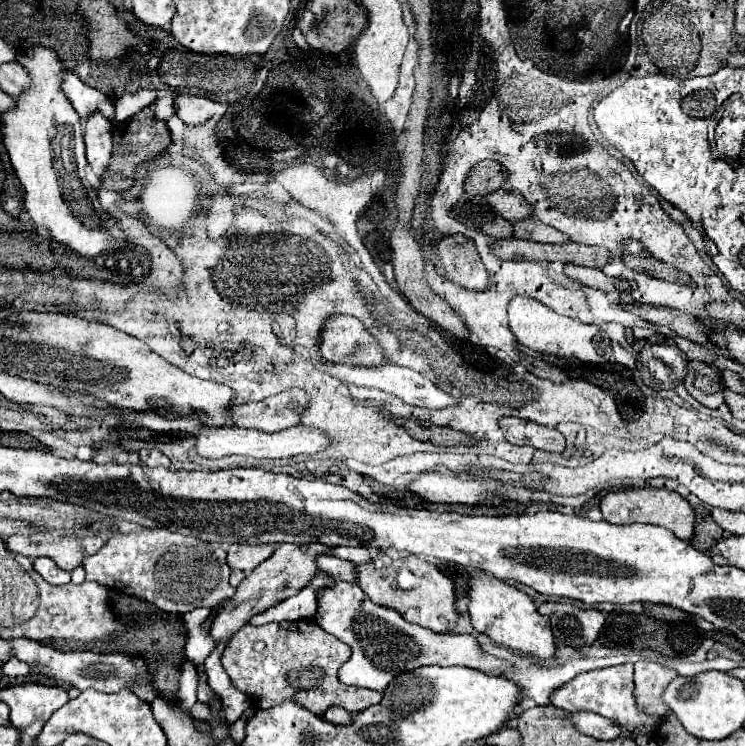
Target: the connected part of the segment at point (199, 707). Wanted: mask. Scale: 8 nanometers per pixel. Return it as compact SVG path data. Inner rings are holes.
M197 701L197 703L191 707L191 715L193 715L195 719L199 719L199 721L207 721L207 723L213 721L213 711L211 711L211 707L209 707L207 703L201 703L201 701Z

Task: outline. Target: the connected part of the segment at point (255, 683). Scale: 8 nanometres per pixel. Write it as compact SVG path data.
M283 621L263 627L245 625L241 633L227 643L221 663L233 685L251 697L259 709L271 709L283 699L293 699L303 709L323 715L329 707L343 707L349 713L359 713L381 701L381 693L361 687L343 685L337 679L339 667L351 657L351 649L337 637L327 635L315 621Z

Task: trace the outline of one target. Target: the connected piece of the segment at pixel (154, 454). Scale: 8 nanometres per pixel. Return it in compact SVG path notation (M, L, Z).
M141 449L141 451L139 451L139 457L141 457L141 461L143 461L145 465L149 465L149 467L157 467L157 465L169 467L169 465L171 465L171 461L169 461L161 451L157 451L157 449Z

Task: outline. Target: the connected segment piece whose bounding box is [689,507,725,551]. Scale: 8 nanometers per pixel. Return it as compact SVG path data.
M695 507L695 537L691 537L691 545L699 551L707 551L723 537L723 529L711 519L705 507Z

